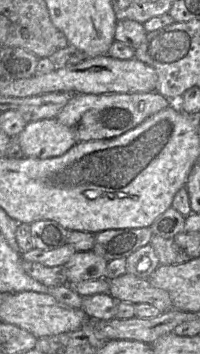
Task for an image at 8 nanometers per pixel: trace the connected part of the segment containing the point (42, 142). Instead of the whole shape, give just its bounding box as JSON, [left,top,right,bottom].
[18,118,77,159]

